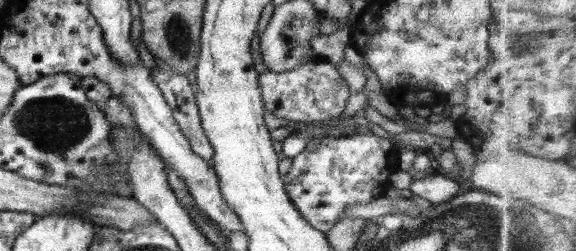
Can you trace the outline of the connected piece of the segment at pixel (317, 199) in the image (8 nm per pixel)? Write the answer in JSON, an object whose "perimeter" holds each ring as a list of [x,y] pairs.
{"perimeter":[[[345,134],[339,138],[309,139],[305,151],[292,158],[284,187],[295,208],[313,228],[329,232],[351,207],[381,198],[391,187],[389,175],[400,170],[396,144],[365,134]]]}

